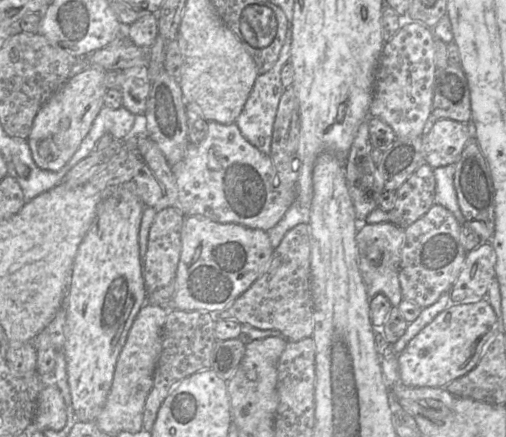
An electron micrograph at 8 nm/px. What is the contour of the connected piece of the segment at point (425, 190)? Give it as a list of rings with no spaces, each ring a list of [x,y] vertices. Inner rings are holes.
[[[423,163],[396,190],[388,222],[406,229],[421,218],[434,204],[435,186],[434,169]]]

